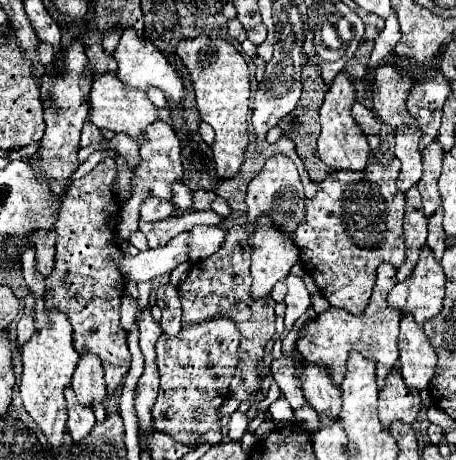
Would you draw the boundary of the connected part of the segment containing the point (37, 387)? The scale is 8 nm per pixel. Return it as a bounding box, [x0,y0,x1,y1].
[20,248,78,444]

